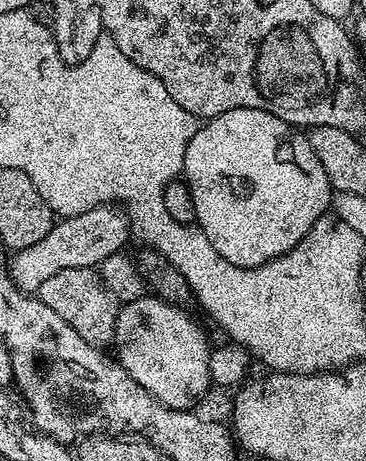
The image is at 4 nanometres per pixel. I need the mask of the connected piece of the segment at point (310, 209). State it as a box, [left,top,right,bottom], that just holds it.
[184,109,332,267]

